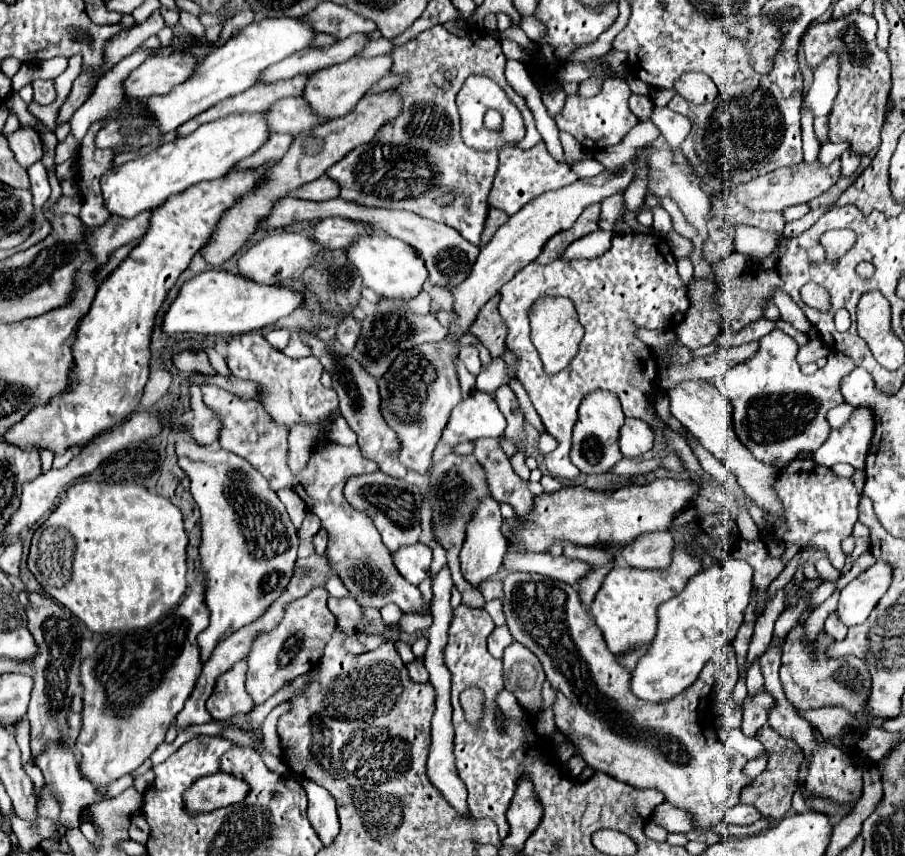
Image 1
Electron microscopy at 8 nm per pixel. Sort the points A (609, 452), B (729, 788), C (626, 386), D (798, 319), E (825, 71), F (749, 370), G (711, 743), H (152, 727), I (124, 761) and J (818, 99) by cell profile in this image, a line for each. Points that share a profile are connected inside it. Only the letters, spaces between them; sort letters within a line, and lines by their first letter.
A
B G
C
D
E J
F
H I

